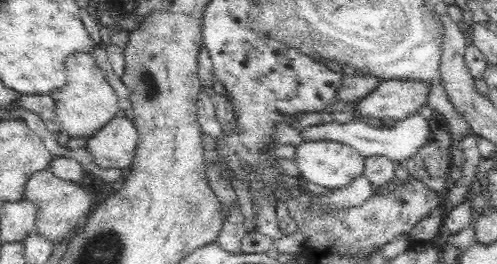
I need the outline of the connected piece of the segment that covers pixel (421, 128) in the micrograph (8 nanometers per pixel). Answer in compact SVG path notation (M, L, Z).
M415 113L404 121L396 122L394 127L382 127L375 129L372 125L368 125L355 119L351 122L336 123L326 122L326 124L312 125L304 127L300 132L300 140L303 142L312 142L316 140L338 141L354 147L359 153L368 158L370 155L387 156L390 160L404 161L406 158L414 155L419 146L428 144L432 139L431 131L433 124L424 120L420 114Z

